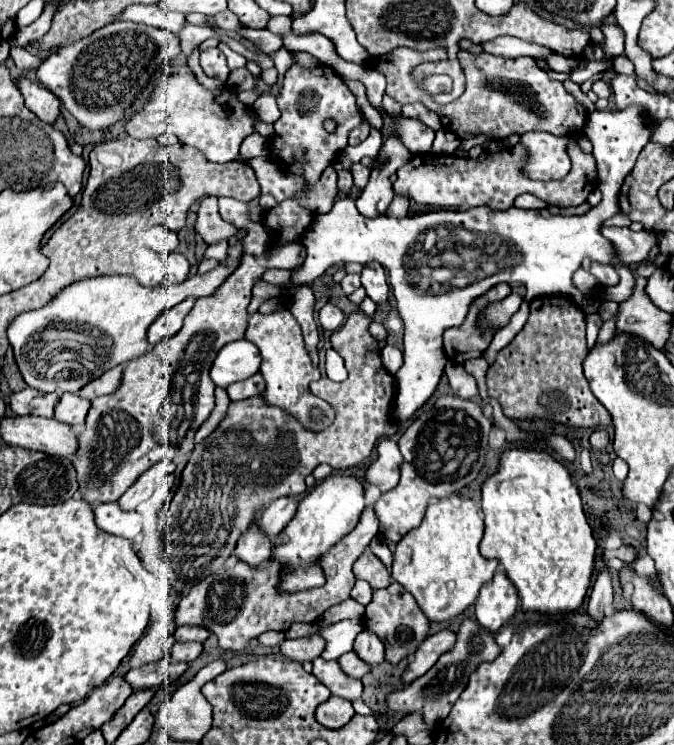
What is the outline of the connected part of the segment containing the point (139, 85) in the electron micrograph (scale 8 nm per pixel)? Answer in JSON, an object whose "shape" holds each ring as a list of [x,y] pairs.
{"shape":[[[113,21],[87,39],[51,53],[37,69],[37,81],[61,99],[81,127],[99,131],[127,119],[139,93],[179,55],[179,39],[173,33],[133,21]]]}

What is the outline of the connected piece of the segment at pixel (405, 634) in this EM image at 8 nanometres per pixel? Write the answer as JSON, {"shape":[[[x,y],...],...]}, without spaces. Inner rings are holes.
{"shape":[[[391,583],[385,589],[373,591],[373,599],[365,607],[363,623],[365,623],[365,629],[379,635],[379,639],[385,645],[385,661],[389,661],[391,665],[397,665],[401,659],[413,655],[429,635],[427,617],[419,611],[419,607],[415,605],[415,599],[399,583]]]}

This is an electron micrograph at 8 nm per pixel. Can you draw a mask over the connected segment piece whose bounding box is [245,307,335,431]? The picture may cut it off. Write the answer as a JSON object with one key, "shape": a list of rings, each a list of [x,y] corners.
{"shape":[[[285,307],[283,311],[277,311],[277,313],[271,313],[271,315],[261,315],[261,313],[251,315],[247,331],[245,331],[245,339],[251,341],[253,345],[257,345],[259,351],[261,351],[261,357],[263,357],[261,373],[263,373],[265,383],[267,383],[265,393],[263,393],[265,403],[287,411],[291,417],[299,419],[299,423],[303,423],[303,427],[307,427],[311,431],[323,431],[323,427],[327,427],[325,421],[319,421],[313,427],[313,421],[309,417],[311,407],[323,409],[327,419],[331,419],[331,421],[335,419],[335,409],[329,403],[325,403],[323,399],[311,395],[311,391],[309,391],[309,383],[317,381],[321,375],[319,375],[319,369],[311,365],[311,359],[309,359],[309,355],[305,351],[305,345],[303,345],[301,327],[293,319],[289,309]]]}

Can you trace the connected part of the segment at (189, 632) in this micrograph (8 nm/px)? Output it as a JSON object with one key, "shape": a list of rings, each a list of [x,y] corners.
{"shape":[[[177,627],[175,629],[175,639],[181,643],[187,643],[187,641],[205,643],[207,637],[209,637],[209,631],[205,627]]]}

